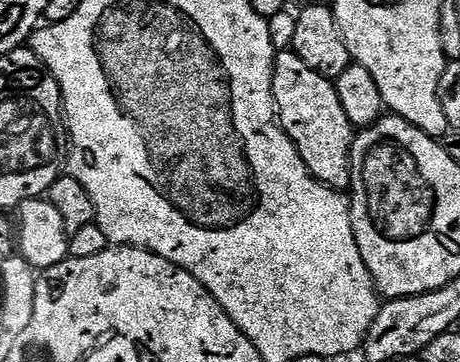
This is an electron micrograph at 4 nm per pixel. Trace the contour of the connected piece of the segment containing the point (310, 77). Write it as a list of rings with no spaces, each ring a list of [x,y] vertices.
[[[291,51],[277,52],[272,72],[272,94],[276,119],[284,134],[292,140],[302,163],[323,185],[347,190],[352,183],[352,138],[354,127],[342,111],[335,84],[329,78],[310,71]]]

